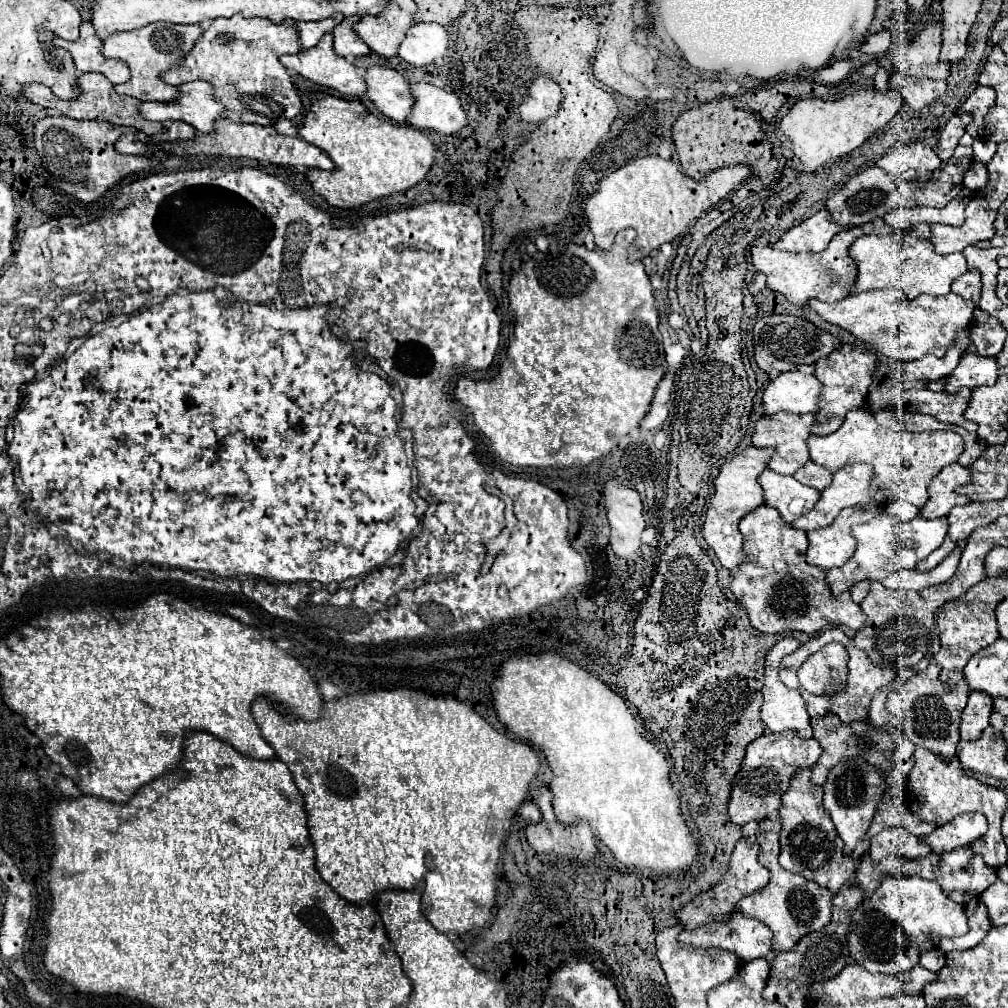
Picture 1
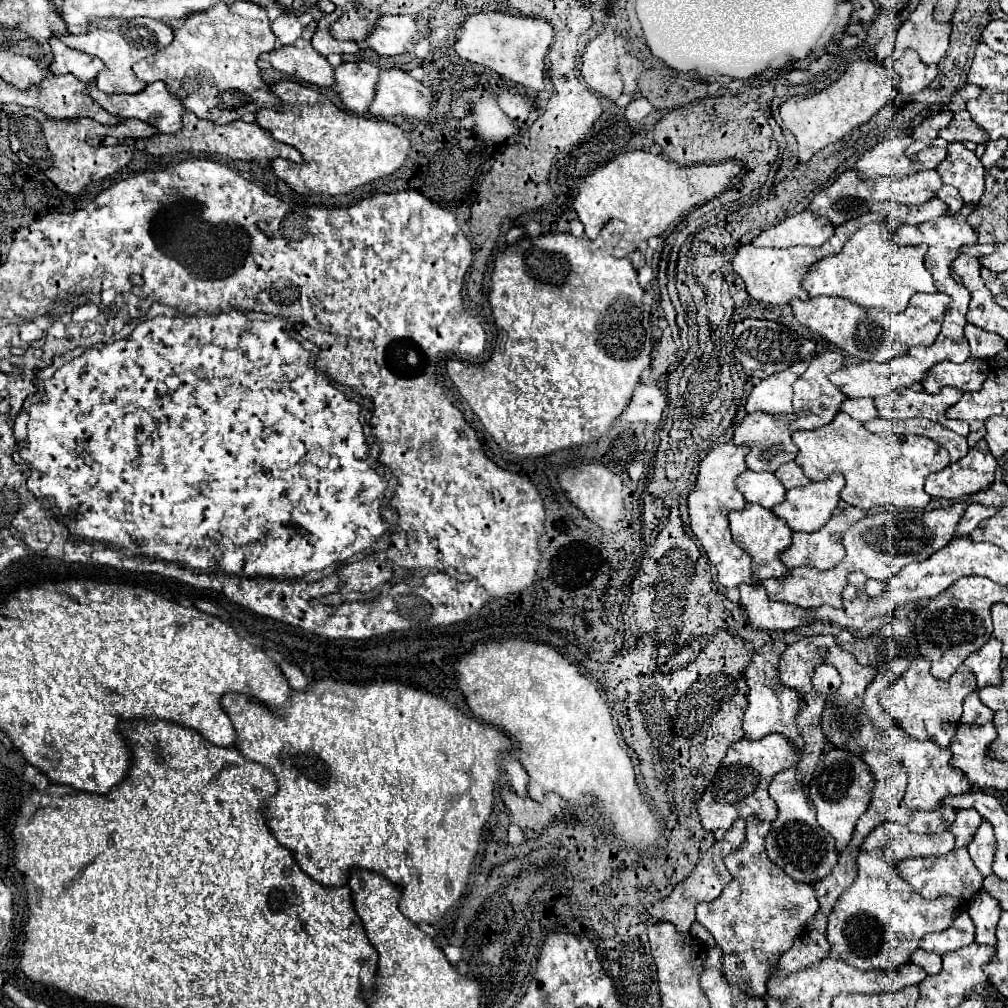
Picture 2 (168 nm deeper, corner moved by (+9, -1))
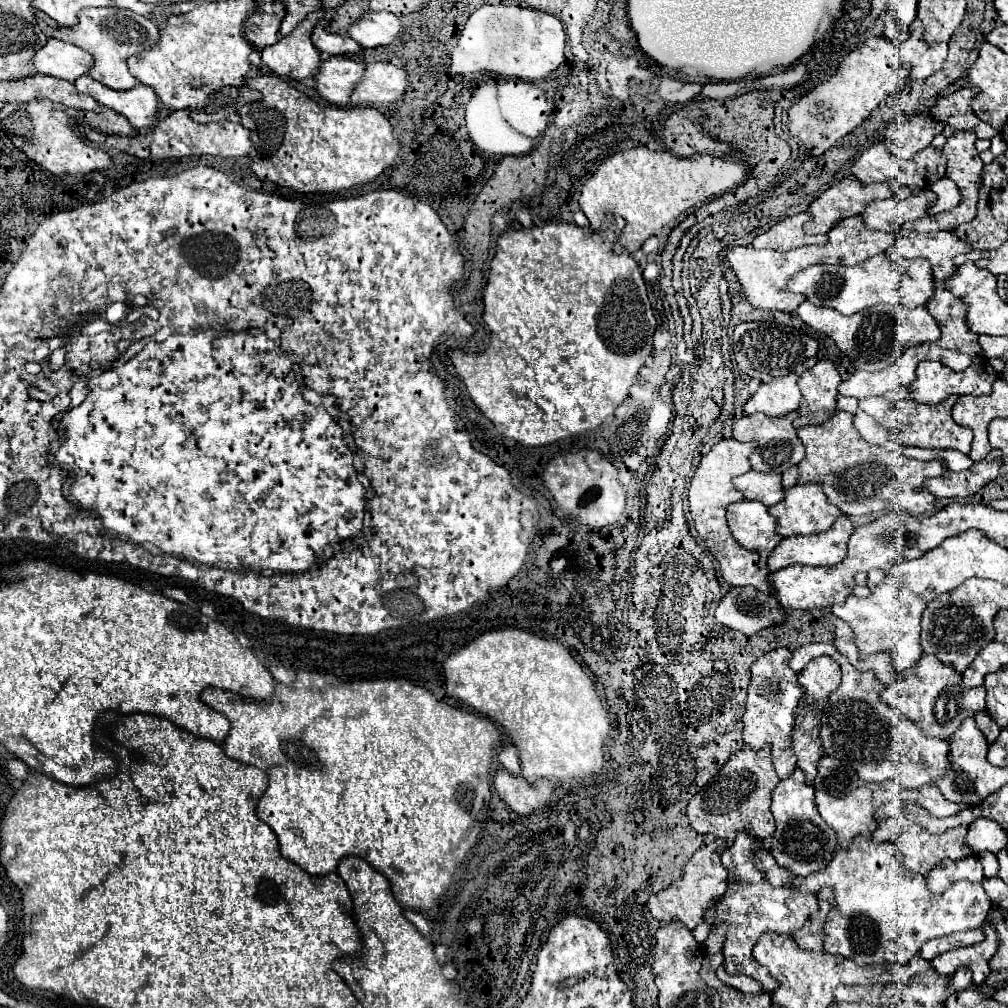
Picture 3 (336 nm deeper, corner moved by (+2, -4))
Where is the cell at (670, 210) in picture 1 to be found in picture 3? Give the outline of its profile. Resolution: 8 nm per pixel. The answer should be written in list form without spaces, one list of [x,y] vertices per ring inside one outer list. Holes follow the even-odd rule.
[[[647,146],[621,150],[609,156],[599,170],[585,182],[579,206],[591,222],[591,230],[601,228],[605,214],[619,214],[627,226],[623,230],[623,248],[635,252],[651,236],[657,236],[661,228],[675,222],[681,214],[701,202],[709,202],[723,196],[731,188],[745,180],[745,166],[727,162],[715,156],[697,154],[691,158],[677,158],[669,152],[653,152]]]

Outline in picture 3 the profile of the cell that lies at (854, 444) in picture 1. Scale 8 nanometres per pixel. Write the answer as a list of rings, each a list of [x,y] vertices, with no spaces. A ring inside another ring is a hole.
[[[835,412],[831,420],[819,426],[803,426],[797,430],[803,446],[805,446],[805,458],[799,462],[799,484],[821,484],[829,502],[839,506],[843,514],[849,516],[861,516],[861,514],[871,514],[871,512],[907,512],[911,515],[931,514],[935,512],[935,497],[929,494],[923,486],[925,480],[941,476],[947,472],[947,466],[943,460],[915,460],[899,454],[899,450],[887,450],[879,446],[867,444],[859,432],[855,432],[853,426],[853,416],[849,412]]]

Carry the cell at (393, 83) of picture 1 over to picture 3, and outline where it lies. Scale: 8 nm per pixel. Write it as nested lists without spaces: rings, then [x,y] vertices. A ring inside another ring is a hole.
[[[329,56],[321,62],[321,70],[315,76],[317,92],[335,106],[349,106],[355,84],[363,78],[363,62],[355,62],[345,56]]]

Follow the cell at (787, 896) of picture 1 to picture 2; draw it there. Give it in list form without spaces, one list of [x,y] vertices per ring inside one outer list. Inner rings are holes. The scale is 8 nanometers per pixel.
[[[756,817],[746,819],[744,845],[724,857],[732,881],[716,901],[696,905],[696,921],[700,919],[722,949],[724,977],[750,997],[766,995],[766,979],[770,977],[772,963],[792,947],[800,929],[818,911],[812,885],[794,881],[768,859],[764,849],[768,829],[770,825],[766,821]]]

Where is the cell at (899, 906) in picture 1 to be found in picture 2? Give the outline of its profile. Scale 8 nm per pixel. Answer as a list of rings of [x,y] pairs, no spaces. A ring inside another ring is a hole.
[[[882,849],[860,851],[856,863],[858,863],[858,875],[854,883],[836,901],[832,915],[828,917],[828,929],[826,929],[830,953],[850,963],[856,969],[864,969],[864,971],[866,969],[898,969],[900,965],[906,965],[912,953],[918,949],[918,941],[926,933],[948,929],[954,923],[954,919],[962,913],[962,901],[956,897],[938,897],[928,901],[920,897],[918,893],[914,893],[912,887],[900,877],[896,865],[892,865],[884,857]]]

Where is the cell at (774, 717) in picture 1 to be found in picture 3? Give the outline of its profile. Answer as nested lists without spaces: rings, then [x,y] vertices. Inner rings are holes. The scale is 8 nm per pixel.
[[[775,648],[763,654],[751,666],[751,684],[747,688],[747,710],[743,714],[743,740],[751,748],[761,748],[773,744],[773,766],[779,778],[791,776],[797,768],[797,758],[793,754],[793,726],[795,726],[795,708],[801,698],[801,688],[797,684],[797,674],[787,666],[791,650]]]

